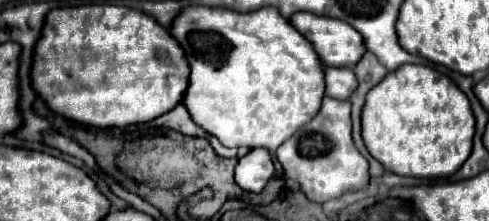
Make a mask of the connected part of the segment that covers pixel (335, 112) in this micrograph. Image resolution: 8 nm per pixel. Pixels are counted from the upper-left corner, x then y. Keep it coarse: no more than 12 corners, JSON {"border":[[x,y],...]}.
{"border":[[325,96],[277,148],[285,178],[317,204],[369,182],[351,104]]}

